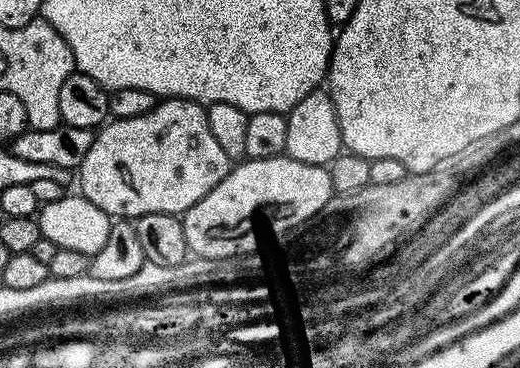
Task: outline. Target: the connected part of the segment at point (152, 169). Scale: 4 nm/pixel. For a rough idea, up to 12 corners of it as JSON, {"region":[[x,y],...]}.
{"region":[[161,98],[96,129],[80,195],[177,216],[231,167],[206,105]]}

